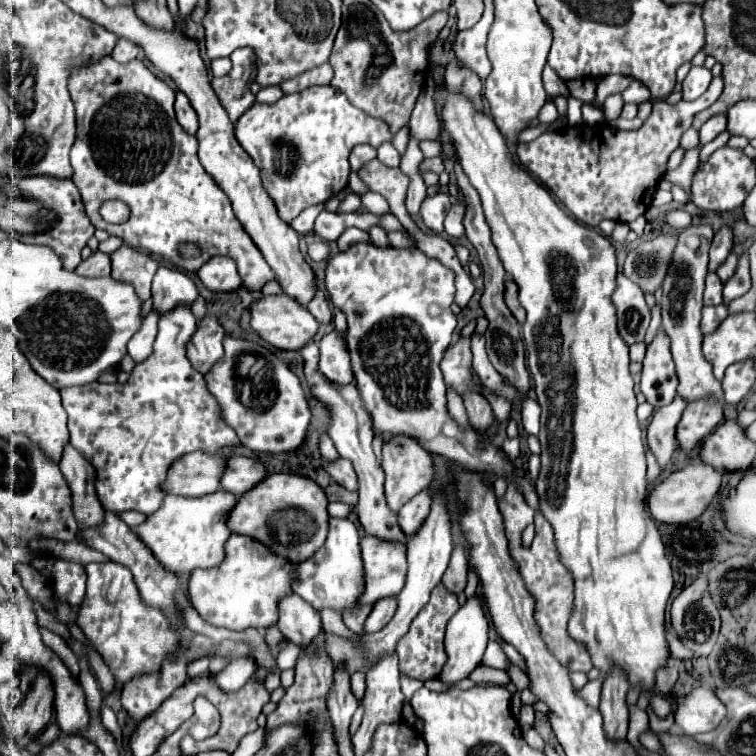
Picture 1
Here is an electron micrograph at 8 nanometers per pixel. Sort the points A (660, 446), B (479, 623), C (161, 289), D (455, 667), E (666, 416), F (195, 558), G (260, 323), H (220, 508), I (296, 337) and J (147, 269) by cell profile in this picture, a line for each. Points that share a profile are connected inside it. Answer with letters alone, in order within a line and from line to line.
A E
B D
C
F H
G I
J

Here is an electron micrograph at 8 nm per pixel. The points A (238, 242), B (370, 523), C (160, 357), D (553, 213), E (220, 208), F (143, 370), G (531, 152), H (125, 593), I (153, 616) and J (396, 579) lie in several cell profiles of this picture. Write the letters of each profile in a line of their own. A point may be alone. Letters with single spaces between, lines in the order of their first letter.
A E
B
C F
D
G
H I
J

